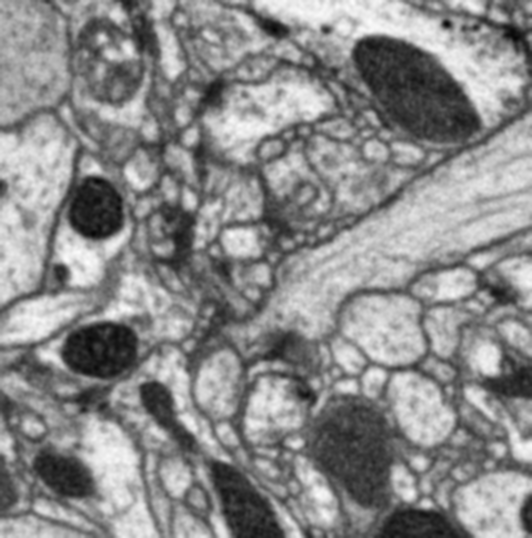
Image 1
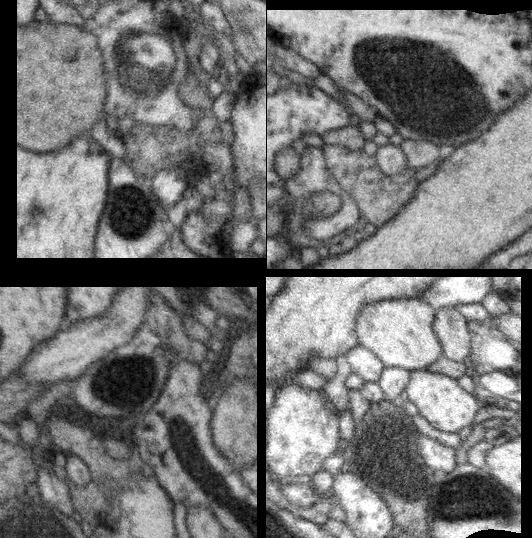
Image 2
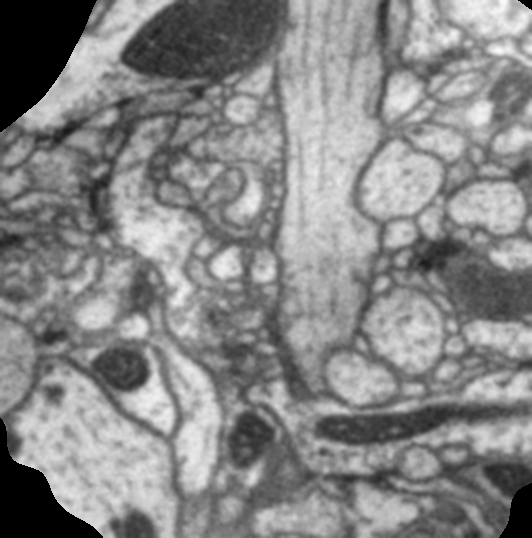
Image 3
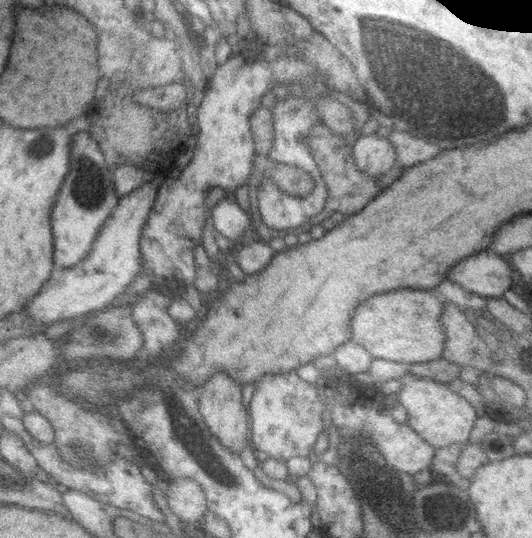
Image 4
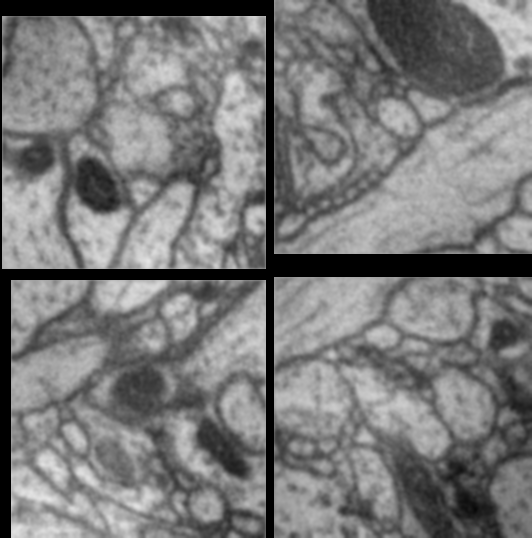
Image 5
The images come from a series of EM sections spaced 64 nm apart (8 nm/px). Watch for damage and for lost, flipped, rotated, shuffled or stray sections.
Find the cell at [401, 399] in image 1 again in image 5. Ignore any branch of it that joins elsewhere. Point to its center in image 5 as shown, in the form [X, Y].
[465, 405]

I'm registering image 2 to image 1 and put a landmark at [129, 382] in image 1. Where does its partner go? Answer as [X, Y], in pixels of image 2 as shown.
[156, 415]

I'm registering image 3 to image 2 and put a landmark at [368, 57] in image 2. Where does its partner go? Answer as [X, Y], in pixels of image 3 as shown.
[144, 55]

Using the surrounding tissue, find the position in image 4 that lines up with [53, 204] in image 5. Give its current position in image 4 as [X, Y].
[43, 195]

